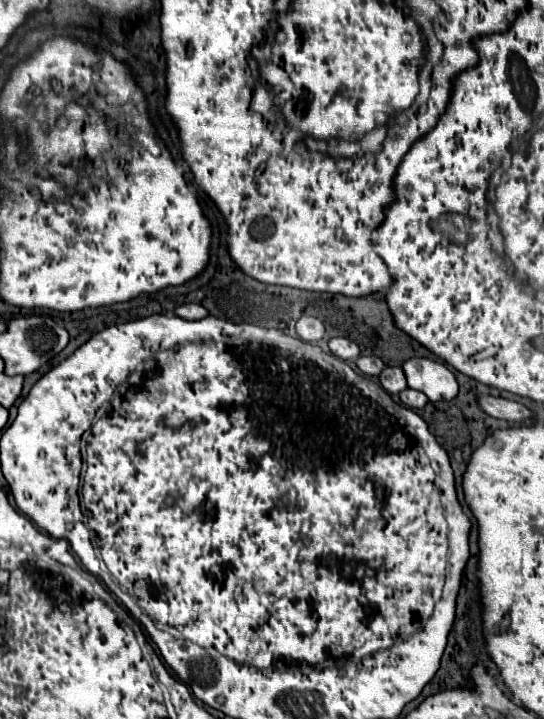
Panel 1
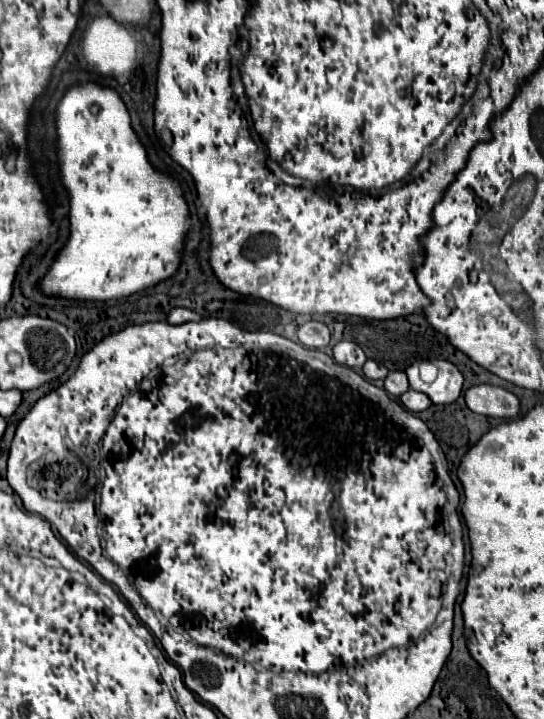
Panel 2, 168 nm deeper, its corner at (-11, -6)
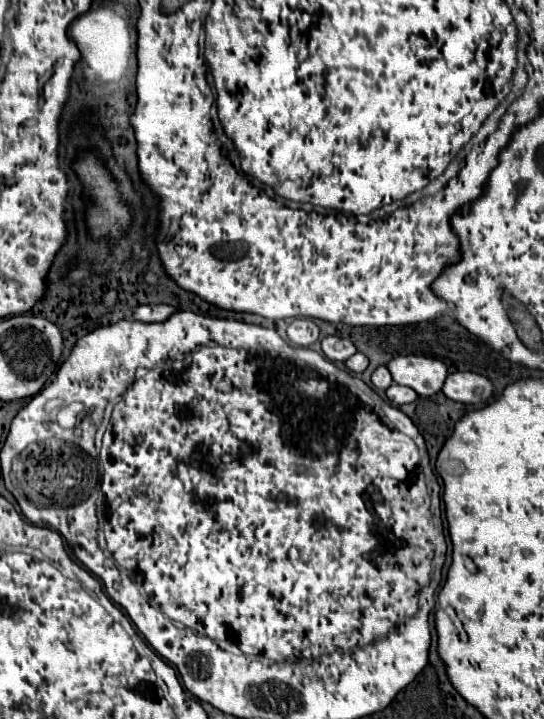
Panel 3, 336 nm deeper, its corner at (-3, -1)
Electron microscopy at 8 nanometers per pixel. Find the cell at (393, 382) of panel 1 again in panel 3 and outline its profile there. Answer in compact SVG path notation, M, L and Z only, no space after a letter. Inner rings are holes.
M377 367L377 369L373 371L373 375L371 375L371 381L373 381L373 385L375 385L377 389L381 389L381 391L385 391L385 389L393 383L391 373L389 373L387 367Z

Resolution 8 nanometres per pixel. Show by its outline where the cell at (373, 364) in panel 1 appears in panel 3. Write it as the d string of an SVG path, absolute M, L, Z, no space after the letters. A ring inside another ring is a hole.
M355 353L355 355L351 355L351 357L345 361L345 365L347 365L347 369L353 371L353 373L363 373L363 371L367 369L367 365L369 365L369 359L367 359L363 353Z

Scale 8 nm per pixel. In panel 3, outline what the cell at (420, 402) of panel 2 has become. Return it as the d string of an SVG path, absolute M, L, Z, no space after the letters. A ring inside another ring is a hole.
M393 383L387 391L385 391L387 399L395 405L405 405L405 403L413 403L417 399L417 393L411 389L411 387L403 387L403 385L397 385Z

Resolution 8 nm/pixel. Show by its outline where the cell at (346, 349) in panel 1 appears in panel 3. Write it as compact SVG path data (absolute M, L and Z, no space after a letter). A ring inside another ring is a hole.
M335 335L325 337L321 341L321 349L323 349L325 357L331 359L331 361L347 361L357 351L351 341L341 339L341 337L335 337Z

